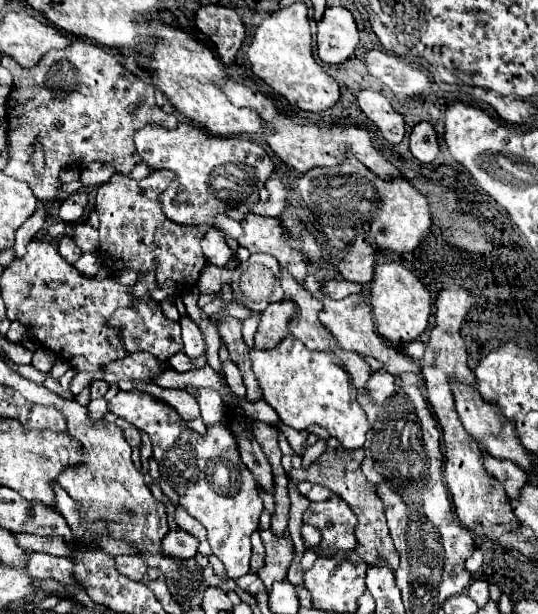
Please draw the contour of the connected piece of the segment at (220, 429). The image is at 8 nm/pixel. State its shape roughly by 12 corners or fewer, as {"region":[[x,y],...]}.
{"region":[[137,389],[108,412],[152,448],[226,576],[250,572],[264,504],[230,426],[196,434]]}

